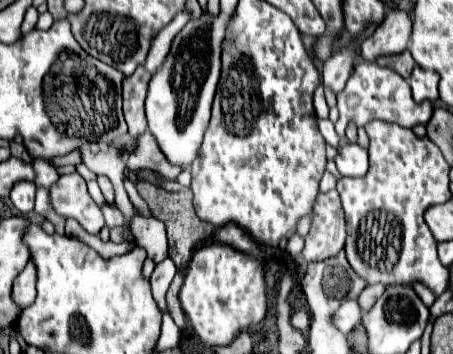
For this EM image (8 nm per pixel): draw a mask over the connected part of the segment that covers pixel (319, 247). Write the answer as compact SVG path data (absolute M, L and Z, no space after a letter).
M318 192L310 218L312 226L308 236L304 238L306 244L302 250L302 258L310 262L336 256L344 248L346 240L346 222L338 192Z

